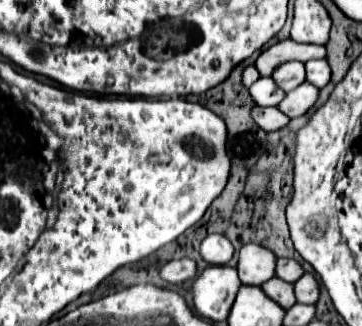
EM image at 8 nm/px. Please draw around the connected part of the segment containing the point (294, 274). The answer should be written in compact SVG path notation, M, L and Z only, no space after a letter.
M277 258L277 268L275 268L275 276L285 280L285 282L297 282L303 276L303 268L289 258Z

